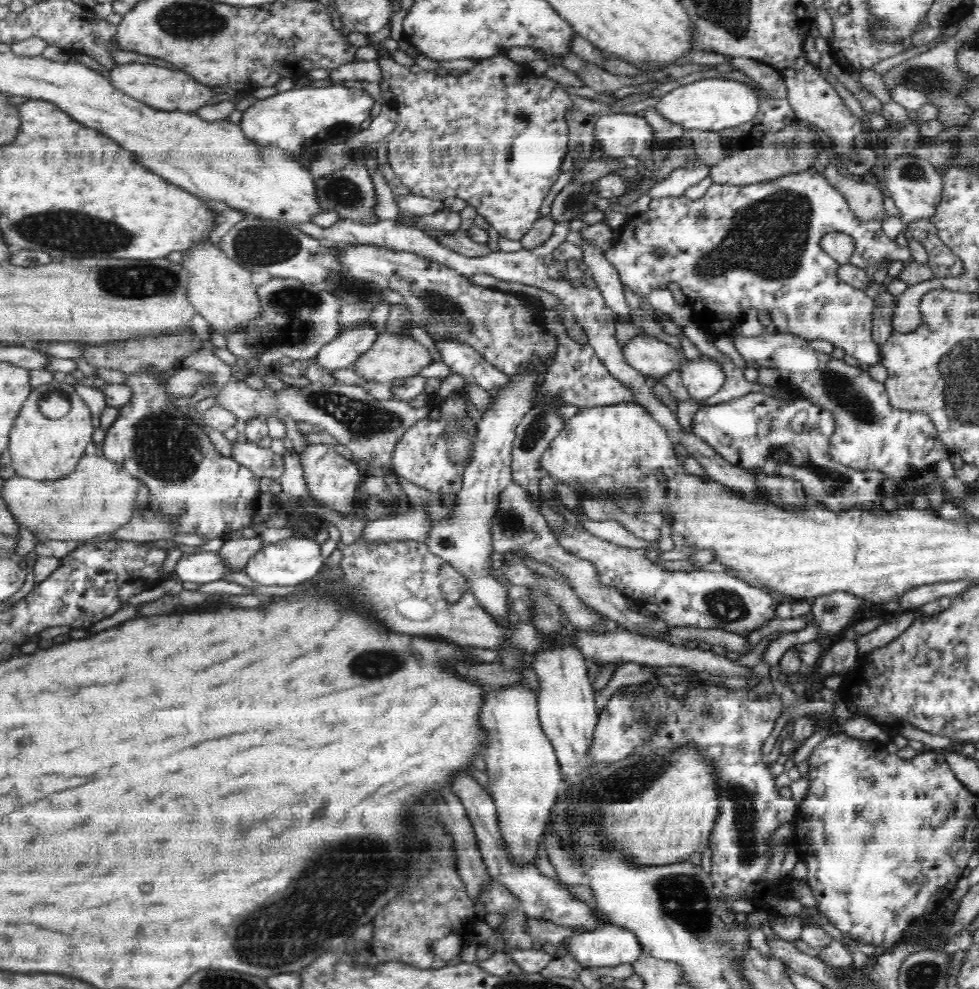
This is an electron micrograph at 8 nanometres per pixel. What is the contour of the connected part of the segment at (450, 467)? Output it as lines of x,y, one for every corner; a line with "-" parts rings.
438,415
437,417
439,419
432,419
432,416
427,419
420,419
414,422
412,426
408,426
402,438
395,444
390,459
391,472
430,492
443,492
444,494
451,492
456,494
462,488
465,468
464,465
454,465
452,461
448,460
448,449
445,448
444,442
444,419

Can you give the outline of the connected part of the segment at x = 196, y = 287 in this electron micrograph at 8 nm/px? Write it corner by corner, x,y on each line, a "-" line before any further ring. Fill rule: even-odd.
201,239
200,242
193,243
184,254
184,260
180,264
185,267
189,275
187,289
189,302
195,311
207,320
209,326
214,328
216,334
225,337
230,332
236,331
240,322
246,322
246,320
260,316
261,301
256,294
256,286
252,283
251,272
240,266
239,262
234,262
231,258
228,258
218,244
212,244
209,239

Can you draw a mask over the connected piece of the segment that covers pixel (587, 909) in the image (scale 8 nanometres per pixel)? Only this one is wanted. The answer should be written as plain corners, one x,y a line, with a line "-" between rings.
460,774
454,784
452,790
456,792
456,796
462,800
462,804
466,806
467,816
472,820
474,834
476,835
476,843
480,849
484,864
487,866
490,877
494,881
504,885
510,893
517,896
521,900
521,905
529,917
543,918
545,921
553,922
566,928
585,928
592,931
596,928
602,928
605,922
602,919
596,919
594,908
572,895
568,888
562,886
556,880
544,876
544,874
536,866
518,866
512,864
512,860
508,858
508,852
505,852
504,841
500,838
500,825
497,822
497,809
490,796
490,792
484,790
470,774

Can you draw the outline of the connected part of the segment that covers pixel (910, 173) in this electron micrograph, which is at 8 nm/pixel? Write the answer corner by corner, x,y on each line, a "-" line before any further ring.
908,154
898,156
887,162
881,175
886,181
886,188
890,192
897,209
902,213
901,221
906,226
915,219
929,219
935,216
940,202
943,184
942,177
936,167
926,159

